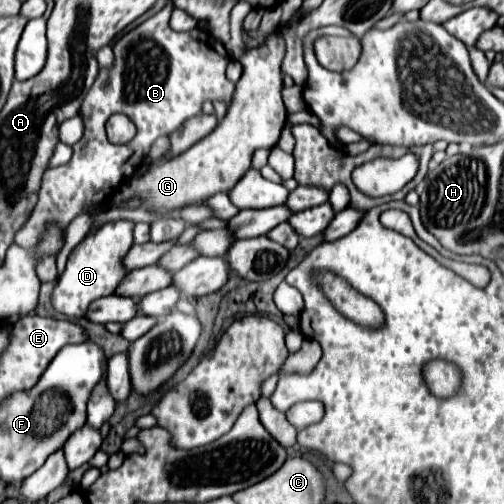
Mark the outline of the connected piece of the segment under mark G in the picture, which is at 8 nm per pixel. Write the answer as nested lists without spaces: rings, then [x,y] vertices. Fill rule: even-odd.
[[[277,32],[267,36],[267,40],[261,46],[247,50],[245,56],[241,58],[243,74],[241,74],[241,78],[237,82],[237,90],[233,92],[233,102],[229,102],[227,114],[217,124],[217,128],[211,134],[207,134],[201,142],[197,142],[195,146],[181,152],[179,156],[167,158],[159,166],[151,166],[149,172],[145,174],[145,178],[133,178],[133,180],[123,182],[115,190],[113,206],[117,208],[129,196],[141,194],[145,198],[145,206],[149,210],[167,214],[167,212],[177,212],[185,204],[197,204],[197,202],[209,198],[215,192],[231,190],[237,184],[237,180],[251,168],[253,152],[259,148],[272,149],[277,144],[277,140],[279,140],[281,128],[285,126],[285,106],[283,106],[283,100],[281,100],[281,88],[283,88],[281,62],[283,62],[283,58],[285,58],[285,42],[281,42],[281,34],[277,34]]]

